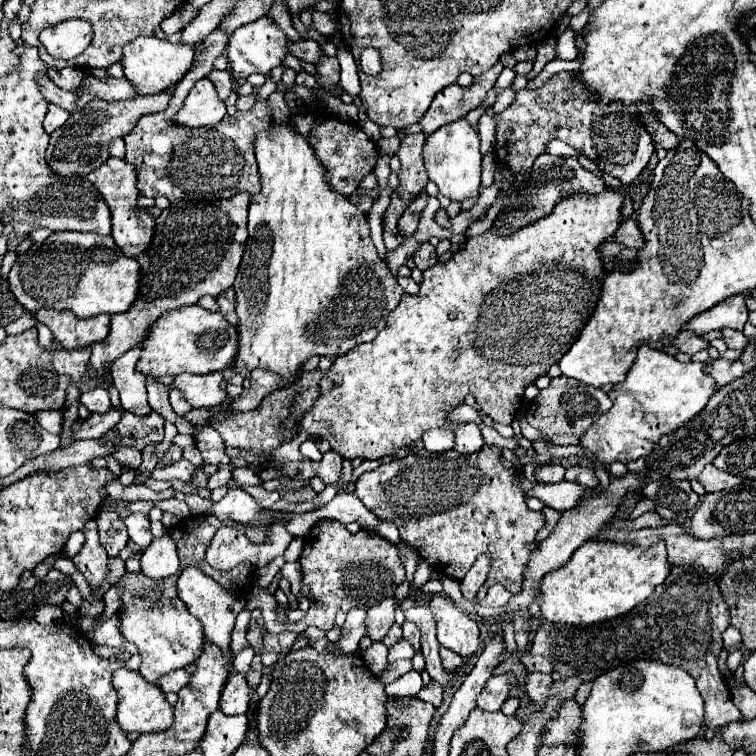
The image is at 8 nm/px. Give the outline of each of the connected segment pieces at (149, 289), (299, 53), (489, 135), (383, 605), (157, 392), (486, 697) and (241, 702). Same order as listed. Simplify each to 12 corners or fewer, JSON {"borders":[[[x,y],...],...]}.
{"borders":[[[251,195],[177,201],[137,255],[139,297],[89,365],[141,347],[167,311],[233,287]],[[313,39],[289,41],[289,53],[307,63],[321,59],[321,47]],[[487,113],[479,121],[481,153],[487,155],[495,145],[497,123]],[[387,597],[367,615],[373,641],[381,641],[391,629],[397,599]],[[147,375],[151,409],[167,421],[177,415],[169,405],[169,389]],[[493,675],[477,697],[485,711],[497,711],[515,689],[515,675]],[[233,671],[223,687],[219,709],[241,715],[249,705],[249,687]]]}

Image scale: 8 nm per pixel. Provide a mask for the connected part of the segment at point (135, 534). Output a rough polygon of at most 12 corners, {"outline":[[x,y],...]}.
{"outline":[[143,513],[125,519],[129,537],[141,547],[141,553],[151,543],[149,519]]}

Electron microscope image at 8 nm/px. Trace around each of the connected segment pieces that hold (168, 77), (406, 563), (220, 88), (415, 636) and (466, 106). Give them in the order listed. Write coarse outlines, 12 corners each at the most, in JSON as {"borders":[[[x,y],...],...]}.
{"borders":[[[141,37],[125,45],[125,77],[141,95],[175,87],[195,45]],[[404,543],[401,561],[406,579],[413,583],[420,556],[414,548]],[[211,71],[209,79],[225,101],[233,91],[229,71]],[[411,621],[403,623],[403,637],[413,643],[415,651],[419,645],[421,631]],[[495,63],[469,87],[445,87],[419,121],[423,133],[465,117],[485,101],[503,65]]]}

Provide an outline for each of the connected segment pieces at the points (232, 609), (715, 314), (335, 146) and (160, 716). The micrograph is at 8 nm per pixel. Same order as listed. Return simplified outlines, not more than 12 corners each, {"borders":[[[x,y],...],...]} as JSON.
{"borders":[[[199,569],[177,587],[207,641],[233,661],[231,631],[245,597],[233,597]],[[745,293],[685,323],[697,335],[715,329],[741,331],[747,321]],[[321,117],[309,135],[329,185],[349,197],[376,164],[359,125]],[[117,669],[117,721],[123,731],[157,733],[173,725],[159,685]]]}

